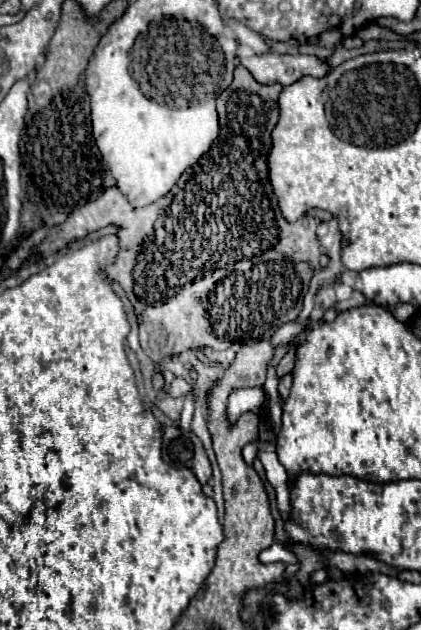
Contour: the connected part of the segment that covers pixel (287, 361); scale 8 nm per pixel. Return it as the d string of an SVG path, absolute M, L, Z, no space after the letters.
M290 349L288 353L286 353L286 357L280 361L280 365L278 365L278 375L282 377L282 375L286 375L286 373L290 373L292 369L294 369L294 357L296 357L296 351L294 349Z

